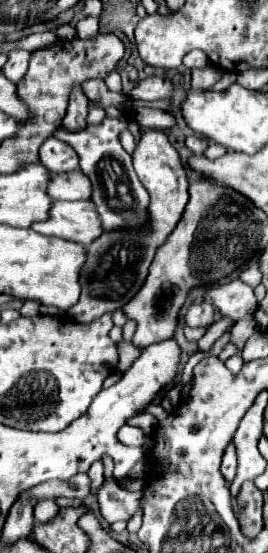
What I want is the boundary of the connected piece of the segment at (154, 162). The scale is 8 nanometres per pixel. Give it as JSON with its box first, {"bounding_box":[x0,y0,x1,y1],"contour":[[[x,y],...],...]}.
{"bounding_box":[69,129,189,323],"contour":[[[143,129],[141,131],[141,143],[133,151],[133,167],[135,173],[139,173],[139,181],[147,189],[151,201],[149,201],[149,219],[145,225],[133,229],[115,229],[115,231],[103,231],[101,237],[97,237],[91,245],[87,245],[87,259],[79,273],[79,285],[81,285],[81,297],[79,303],[69,309],[69,317],[79,323],[91,323],[99,319],[105,313],[113,313],[121,309],[127,301],[135,297],[135,293],[141,289],[141,285],[147,279],[149,265],[153,261],[155,251],[163,245],[167,235],[175,229],[179,223],[183,209],[189,201],[187,195],[187,173],[185,167],[169,143],[167,135],[159,129]]]}

